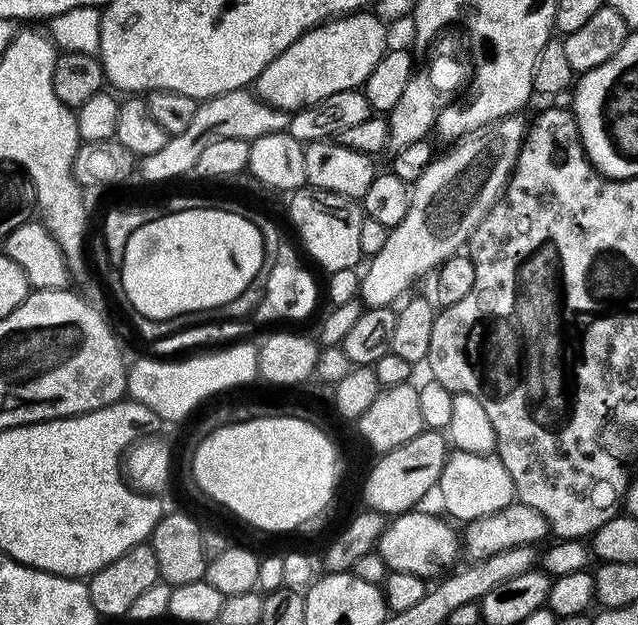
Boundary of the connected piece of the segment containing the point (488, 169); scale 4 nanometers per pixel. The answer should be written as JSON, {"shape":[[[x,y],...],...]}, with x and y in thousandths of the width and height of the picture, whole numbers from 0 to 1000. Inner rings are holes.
{"shape":[[[817,182],[798,184],[763,203],[754,203],[737,216],[707,227],[699,243],[688,246],[665,270],[661,278],[643,302],[643,326],[639,341],[627,360],[611,365],[608,386],[602,386],[602,398],[578,416],[580,424],[564,446],[564,478],[574,491],[610,491],[619,482],[629,480],[638,470],[636,464],[654,450],[660,440],[672,442],[685,435],[687,427],[702,418],[710,408],[719,406],[735,390],[740,373],[765,347],[765,341],[781,326],[793,299],[799,294],[799,278],[806,274],[809,258],[815,251],[818,229],[828,208],[826,192],[818,192]]]}

